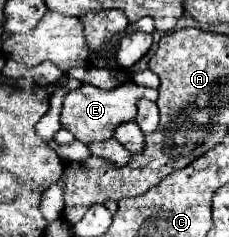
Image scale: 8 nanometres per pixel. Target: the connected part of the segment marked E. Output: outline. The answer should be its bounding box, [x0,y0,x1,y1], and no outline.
[61,82,157,144]

